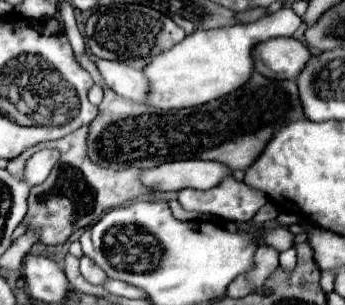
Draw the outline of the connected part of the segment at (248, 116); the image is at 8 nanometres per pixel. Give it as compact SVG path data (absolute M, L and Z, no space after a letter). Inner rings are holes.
M80 56L78 62L86 68L94 82L104 88L104 100L98 106L98 116L90 124L88 136L88 156L96 164L112 166L114 162L124 162L138 168L154 168L170 160L204 158L228 164L234 170L246 170L262 154L274 132L292 120L302 120L304 110L300 104L296 80L270 80L262 74L254 74L248 84L240 90L204 104L202 108L184 108L178 112L156 110L146 104L134 104L114 94L98 74L98 68L88 58ZM150 162L150 164L136 164Z

